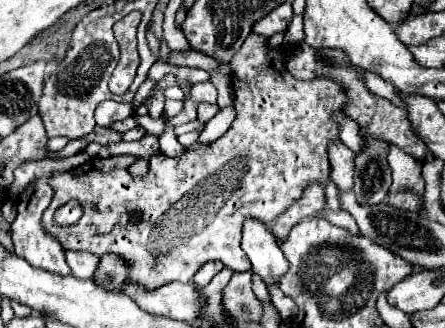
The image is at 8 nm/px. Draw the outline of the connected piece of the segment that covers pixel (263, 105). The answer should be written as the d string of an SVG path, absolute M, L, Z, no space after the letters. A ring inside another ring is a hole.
M252 32L230 62L234 108L238 108L238 116L224 136L210 144L196 142L186 148L182 156L174 158L156 152L150 158L150 172L144 178L132 178L128 174L128 166L136 160L134 156L94 158L88 164L78 166L78 170L54 174L50 178L54 198L42 214L44 230L50 232L64 250L90 252L98 258L104 254L116 254L130 266L130 274L124 282L136 284L144 290L156 290L170 282L190 282L200 266L216 260L236 272L250 270L250 260L240 250L244 220L256 218L270 224L276 216L298 202L310 184L318 182L326 188L330 182L328 148L332 142L340 140L340 124L332 120L332 114L344 112L348 106L348 96L340 82L326 76L296 80L286 68L288 60L288 50L270 48L266 36ZM72 198L82 204L84 214L80 222L72 228L56 228L52 222L56 206ZM134 214L140 214L138 222L132 222Z

